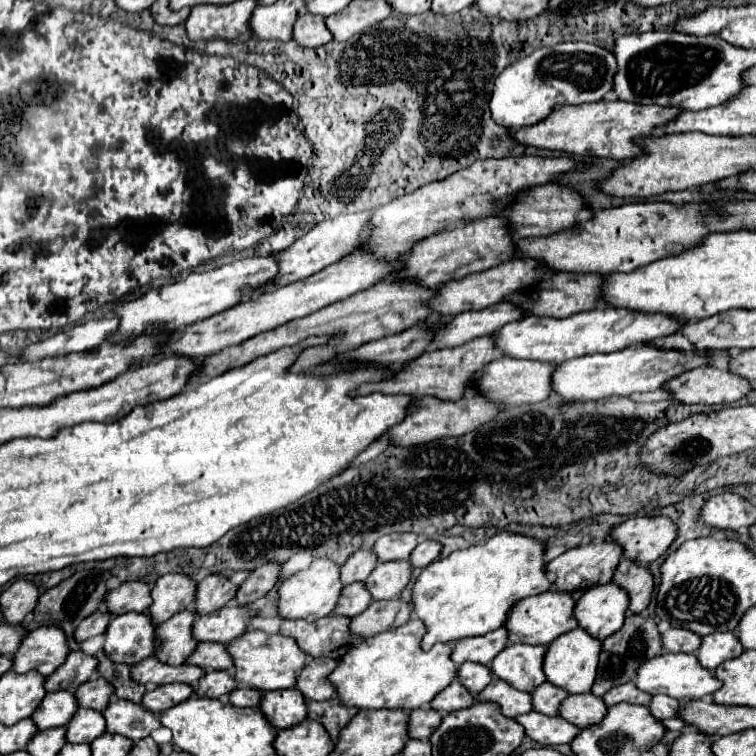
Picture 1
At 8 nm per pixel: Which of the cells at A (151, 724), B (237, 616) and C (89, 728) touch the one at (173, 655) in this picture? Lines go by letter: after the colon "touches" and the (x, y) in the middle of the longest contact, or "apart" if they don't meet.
A: apart
B: touches (192, 630)
C: apart

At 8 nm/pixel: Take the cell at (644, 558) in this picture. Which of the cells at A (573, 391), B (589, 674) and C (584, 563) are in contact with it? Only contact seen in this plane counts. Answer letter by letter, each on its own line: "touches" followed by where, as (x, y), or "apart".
A: apart
B: apart
C: touches (618, 544)

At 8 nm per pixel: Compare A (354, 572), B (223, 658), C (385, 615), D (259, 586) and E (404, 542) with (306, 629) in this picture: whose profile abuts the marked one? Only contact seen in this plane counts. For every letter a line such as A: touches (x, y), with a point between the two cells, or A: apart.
A: apart
B: apart
C: touches (352, 631)
D: apart
E: apart

